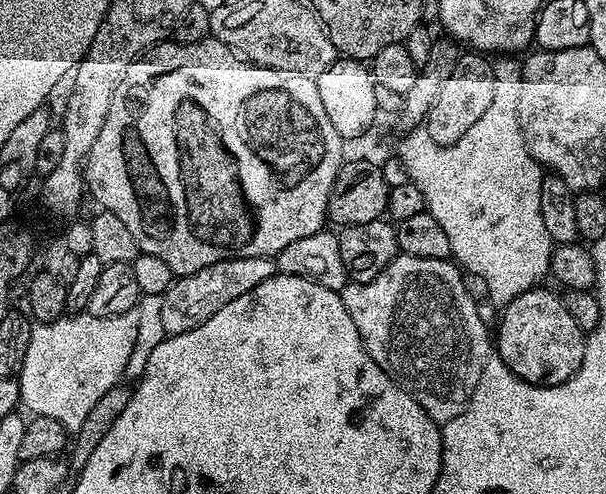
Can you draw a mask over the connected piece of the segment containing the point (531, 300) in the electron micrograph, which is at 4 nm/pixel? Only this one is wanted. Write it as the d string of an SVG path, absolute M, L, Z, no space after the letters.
M535 287L524 291L512 303L508 303L501 310L502 318L498 321L496 329L496 353L504 364L511 369L517 377L533 385L559 385L564 383L580 367L586 350L586 337L584 329L578 326L576 318L570 314L570 309L554 293L549 293L546 287Z

